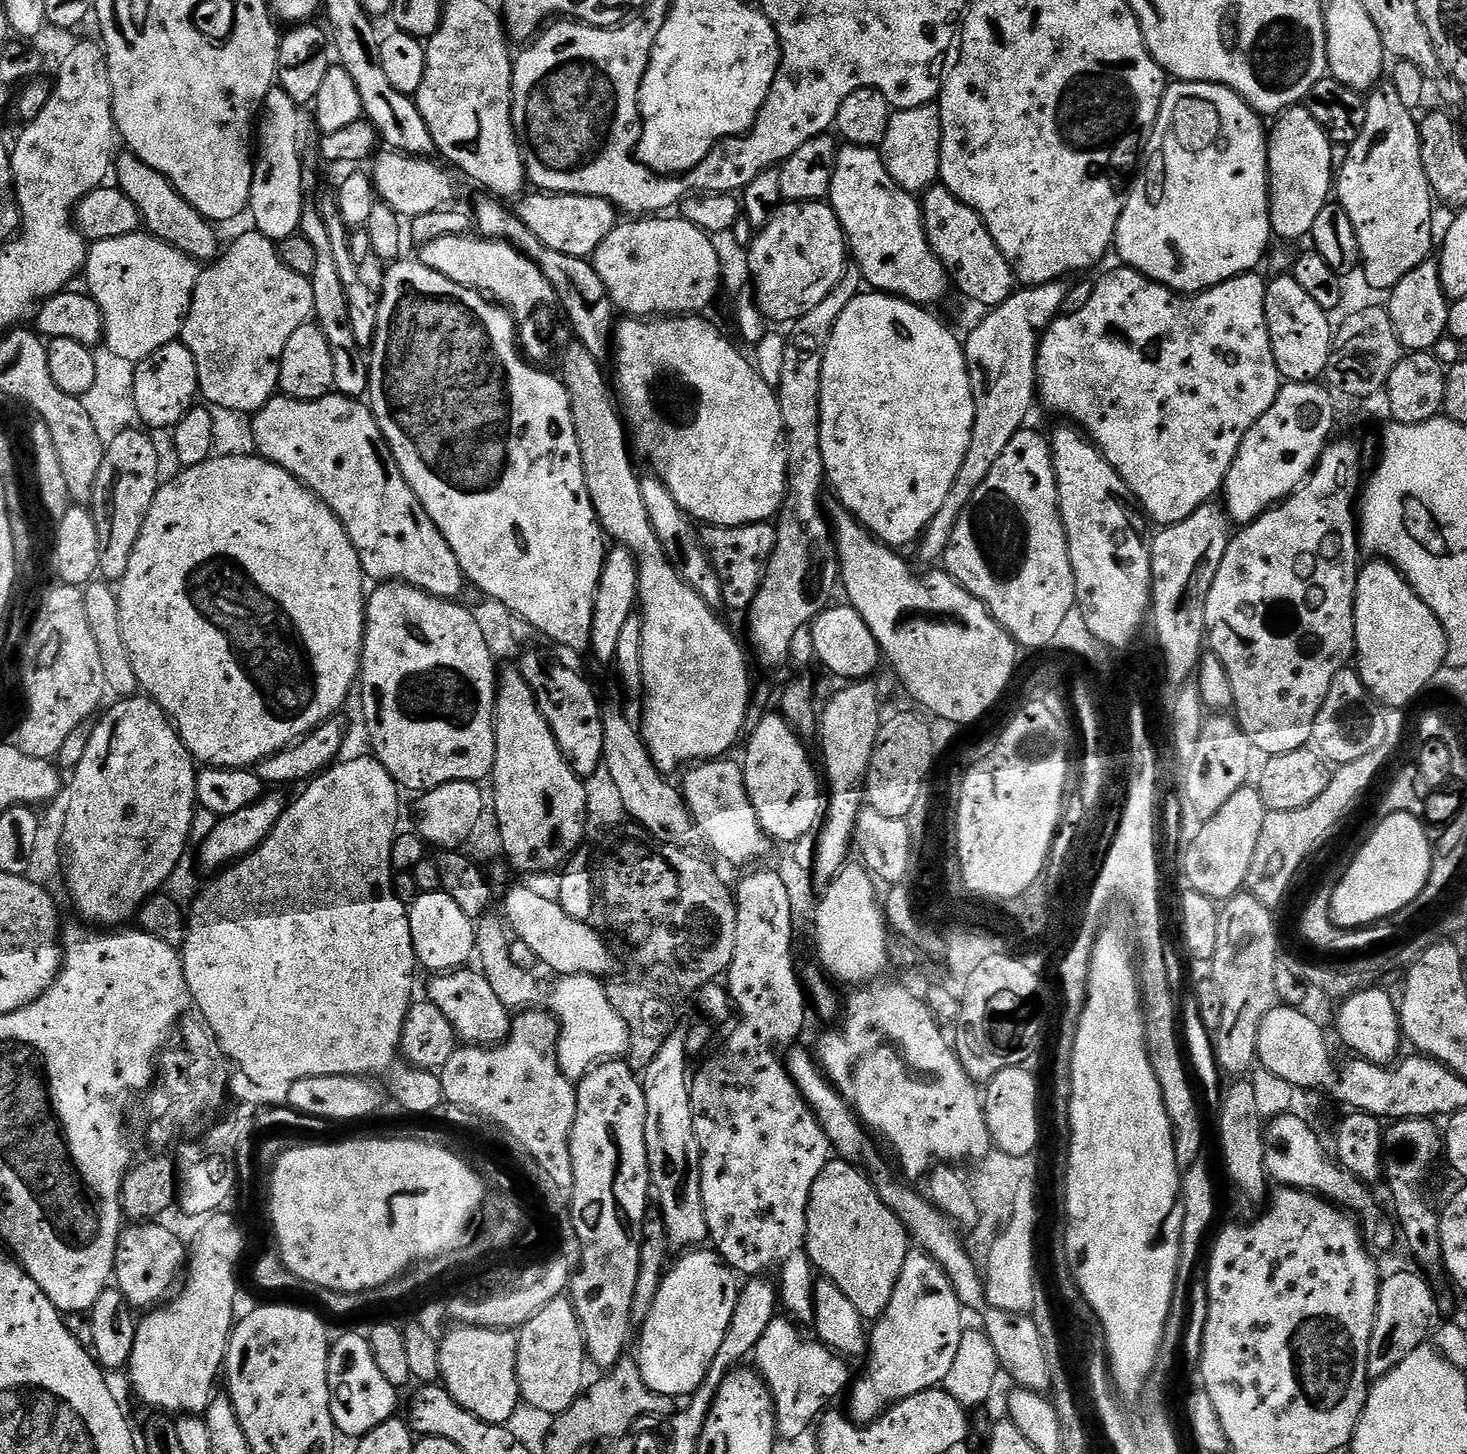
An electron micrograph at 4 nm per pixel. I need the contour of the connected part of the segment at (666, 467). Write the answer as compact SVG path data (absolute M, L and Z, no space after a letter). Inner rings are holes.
M668 314L663 318L657 319L653 322L648 318L624 318L624 321L617 323L614 328L614 344L616 342L616 380L614 376L614 388L618 393L618 404L622 409L623 419L626 421L627 431L630 433L631 443L634 445L635 451L642 455L648 456L648 460L653 464L655 475L659 476L661 482L665 484L670 490L670 494L674 498L674 502L678 502L678 506L683 512L688 513L693 521L701 522L708 526L715 526L718 528L733 528L734 526L742 526L743 524L762 524L771 521L773 517L779 513L780 508L784 505L784 495L788 489L788 437L784 434L784 423L782 422L782 410L780 409L779 395L774 391L773 385L767 384L760 373L757 372L755 363L751 359L748 360L711 324L708 320L703 320L705 317L700 314Z

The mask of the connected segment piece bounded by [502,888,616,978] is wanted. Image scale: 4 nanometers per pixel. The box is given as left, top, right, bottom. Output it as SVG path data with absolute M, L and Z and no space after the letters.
M512 888L504 900L505 921L512 923L512 936L526 942L534 950L537 961L561 976L595 976L605 978L616 968L616 960L608 949L609 941L591 923L575 920L555 900L547 900L532 888Z

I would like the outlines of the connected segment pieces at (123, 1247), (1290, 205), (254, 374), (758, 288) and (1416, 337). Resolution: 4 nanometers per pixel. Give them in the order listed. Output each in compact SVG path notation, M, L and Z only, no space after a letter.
M136 1222L128 1226L132 1228L125 1227L120 1234L114 1284L133 1310L152 1310L163 1305L173 1295L186 1268L186 1244L184 1248L179 1234L160 1223L164 1222Z
M1306 106L1285 108L1268 132L1268 209L1272 235L1300 240L1311 233L1314 218L1322 214L1334 192L1333 143Z
M249 230L244 232L232 245L223 249L222 255L211 261L209 270L201 271L198 282L194 286L194 294L190 302L190 310L188 317L184 319L184 325L179 334L179 339L190 350L190 354L194 354L194 362L198 366L198 382L200 383L199 395L204 396L209 405L217 408L225 408L226 410L238 410L245 414L255 414L260 411L262 406L266 406L266 402L277 395L280 386L280 359L282 358L282 350L286 350L286 342L290 342L290 334L294 334L294 330L298 330L298 326L309 323L313 319L316 307L314 306L314 290L309 277L302 274L294 274L294 270L290 270L290 266L286 266L286 262L282 262L279 247L270 238L266 238L261 232Z
M818 200L781 203L770 222L753 235L747 250L756 304L765 321L777 320L784 325L802 318L806 310L814 310L834 290L850 260L836 211L831 203Z
M1425 262L1410 270L1410 274L1406 274L1406 278L1402 278L1402 282L1398 282L1396 287L1391 289L1388 298L1386 307L1394 322L1394 330L1408 352L1432 350L1436 343L1446 336L1450 301L1444 295L1439 263Z

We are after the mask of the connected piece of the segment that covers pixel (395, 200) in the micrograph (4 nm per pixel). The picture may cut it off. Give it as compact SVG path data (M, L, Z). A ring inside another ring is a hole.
M384 150L381 156L380 154L381 152L375 157L376 165L370 168L377 197L391 206L402 218L430 214L453 203L451 200L456 192L456 184L452 181L453 173L443 163L435 164L435 159L408 156L405 152L395 150Z

